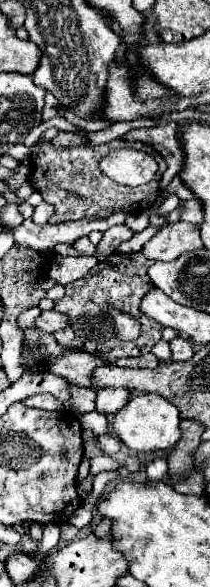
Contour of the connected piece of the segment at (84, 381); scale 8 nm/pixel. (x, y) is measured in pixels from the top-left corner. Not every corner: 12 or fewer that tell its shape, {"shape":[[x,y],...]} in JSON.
{"shape":[[66,350],[48,370],[90,388],[90,374],[102,366],[92,354]]}

